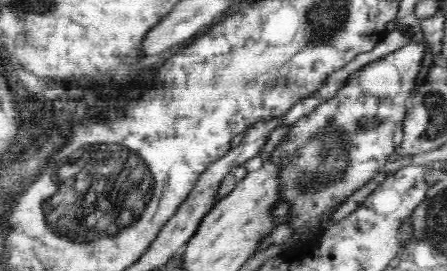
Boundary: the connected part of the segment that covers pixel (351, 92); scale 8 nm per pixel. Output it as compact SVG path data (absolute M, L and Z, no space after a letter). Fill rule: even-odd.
M426 38L423 42L411 42L409 44L404 45L402 48L385 55L383 58L379 60L370 62L366 64L363 68L349 75L349 78L344 83L344 85L337 91L335 97L331 99L327 99L324 103L318 105L310 114L299 118L295 123L290 125L290 131L286 133L286 137L276 145L272 152L270 152L272 163L279 163L283 165L284 174L280 177L280 186L282 186L282 200L288 201L290 203L291 208L288 212L288 221L286 224L292 228L292 231L299 229L301 232L305 231L307 228L311 229L318 222L320 222L322 215L325 213L335 211L338 206L341 205L350 195L352 195L357 189L364 187L368 180L371 180L374 176L378 175L385 167L385 164L388 162L388 156L394 151L394 143L392 142L392 137L394 137L394 129L395 125L405 119L406 115L406 107L405 101L411 95L412 92L415 91L418 86L417 77L418 73L420 73L420 67L422 67L422 57L424 57L424 53L429 50L429 42L430 39ZM362 118L378 118L380 119L380 123L376 125L376 127L372 127L372 129L361 129L359 127L359 121Z

